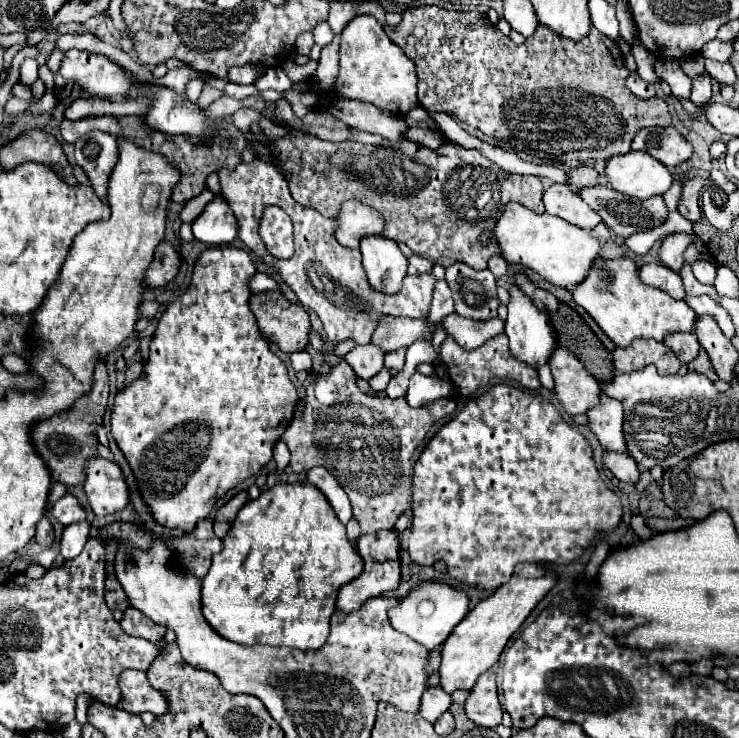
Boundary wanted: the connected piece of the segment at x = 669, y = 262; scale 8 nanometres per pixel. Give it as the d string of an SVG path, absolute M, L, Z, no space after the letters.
M672 233L668 237L664 237L662 245L660 245L660 259L666 267L678 271L684 263L684 251L694 245L696 237L692 233Z

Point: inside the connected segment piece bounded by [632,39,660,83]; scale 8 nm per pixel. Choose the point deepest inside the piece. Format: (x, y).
(645, 61)

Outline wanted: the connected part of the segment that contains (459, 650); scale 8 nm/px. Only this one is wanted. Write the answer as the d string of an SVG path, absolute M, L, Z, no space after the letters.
M518 563L512 579L498 587L488 599L482 599L464 619L460 625L454 627L452 635L444 641L440 651L442 665L440 665L440 687L446 693L454 693L458 689L470 691L480 677L480 673L488 671L494 663L498 663L500 653L504 651L508 639L514 631L522 625L534 605L554 587L554 575L544 571L540 565L532 563Z

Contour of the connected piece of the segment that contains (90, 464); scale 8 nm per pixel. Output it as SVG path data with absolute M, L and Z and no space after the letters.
M90 457L84 463L84 491L90 501L92 511L98 517L112 515L126 507L128 503L128 487L124 483L122 471L116 463L104 457Z

